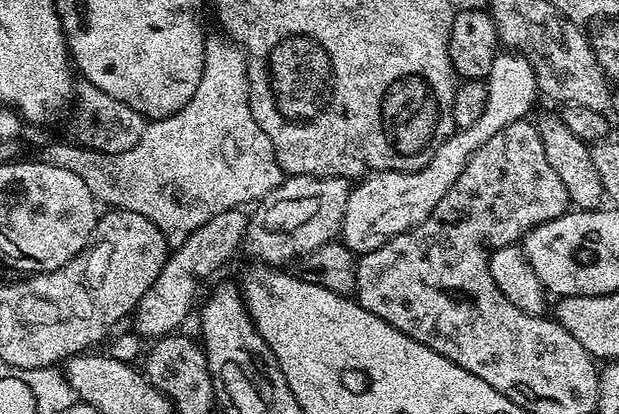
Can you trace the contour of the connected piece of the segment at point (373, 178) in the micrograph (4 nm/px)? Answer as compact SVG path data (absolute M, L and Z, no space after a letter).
M511 50L497 54L486 83L486 110L482 110L482 118L478 118L474 126L457 128L450 138L446 138L446 142L442 142L442 146L438 146L424 168L416 172L372 172L349 191L339 239L351 252L363 254L378 250L378 246L390 242L390 238L409 232L423 220L430 218L434 206L438 206L438 202L446 198L446 190L450 190L450 186L458 182L458 174L466 170L466 162L470 162L473 154L487 140L494 138L498 130L525 119L532 103L538 99L532 64L526 57Z

